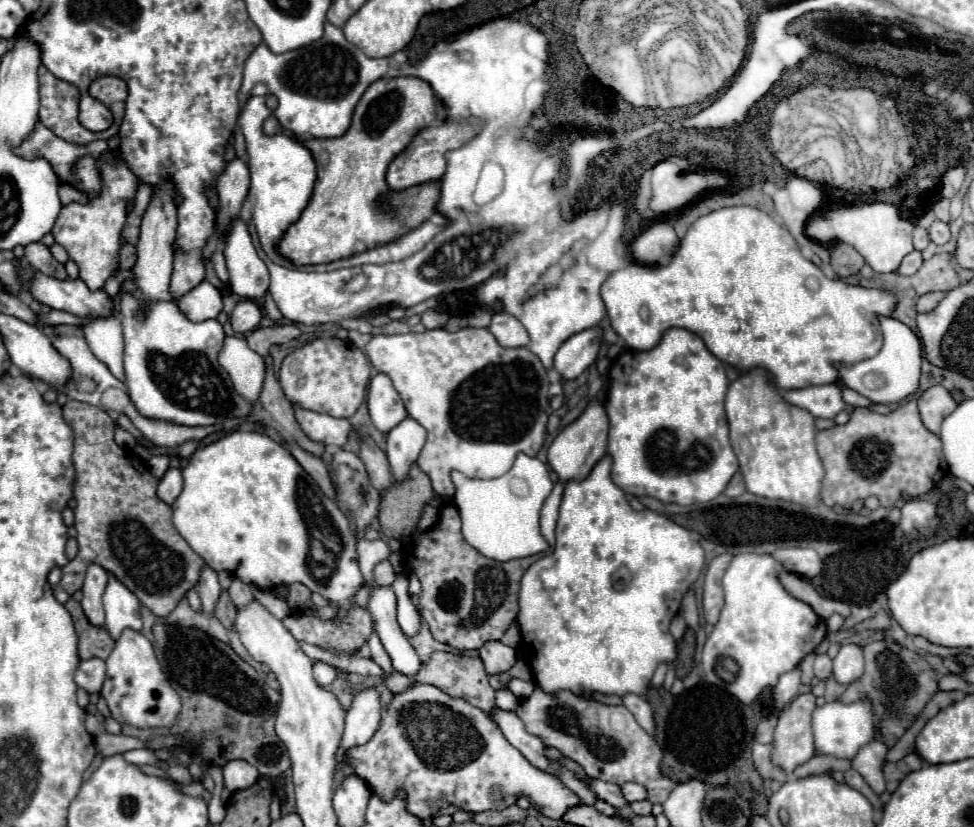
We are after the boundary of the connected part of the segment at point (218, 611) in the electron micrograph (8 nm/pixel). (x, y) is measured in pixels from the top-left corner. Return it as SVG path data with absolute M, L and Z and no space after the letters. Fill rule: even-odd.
M223 591L221 597L219 597L219 601L217 601L217 605L215 605L215 615L221 619L221 623L225 627L231 627L233 621L235 621L235 613L237 613L237 607L233 605L229 593Z

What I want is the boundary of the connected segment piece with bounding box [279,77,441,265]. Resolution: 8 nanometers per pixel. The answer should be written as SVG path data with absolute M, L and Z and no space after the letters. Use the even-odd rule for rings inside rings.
M393 77L393 79L377 79L359 99L353 123L349 131L335 139L305 139L303 143L311 149L313 159L317 163L317 183L313 189L313 197L305 207L303 215L297 223L289 227L285 237L279 243L279 251L291 259L295 265L313 265L313 263L331 263L337 259L345 259L367 249L375 249L379 245L393 243L403 235L417 229L425 223L437 209L441 181L429 181L425 185L415 185L403 191L395 191L387 185L385 173L389 163L413 141L413 137L429 127L437 117L437 97L431 85L419 77Z

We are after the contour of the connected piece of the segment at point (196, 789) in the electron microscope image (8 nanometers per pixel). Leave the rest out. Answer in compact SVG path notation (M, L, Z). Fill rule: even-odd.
M173 783L175 785L175 789L177 791L181 791L181 793L185 793L185 795L191 795L191 797L201 797L201 793L203 793L203 785L201 783L189 783L189 785L179 785L179 783Z

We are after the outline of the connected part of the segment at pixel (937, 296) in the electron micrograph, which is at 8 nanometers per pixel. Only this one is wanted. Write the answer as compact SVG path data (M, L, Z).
M941 291L921 295L919 301L917 301L917 311L919 311L919 313L929 313L929 311L933 311L943 297L945 297L945 293L941 293Z

